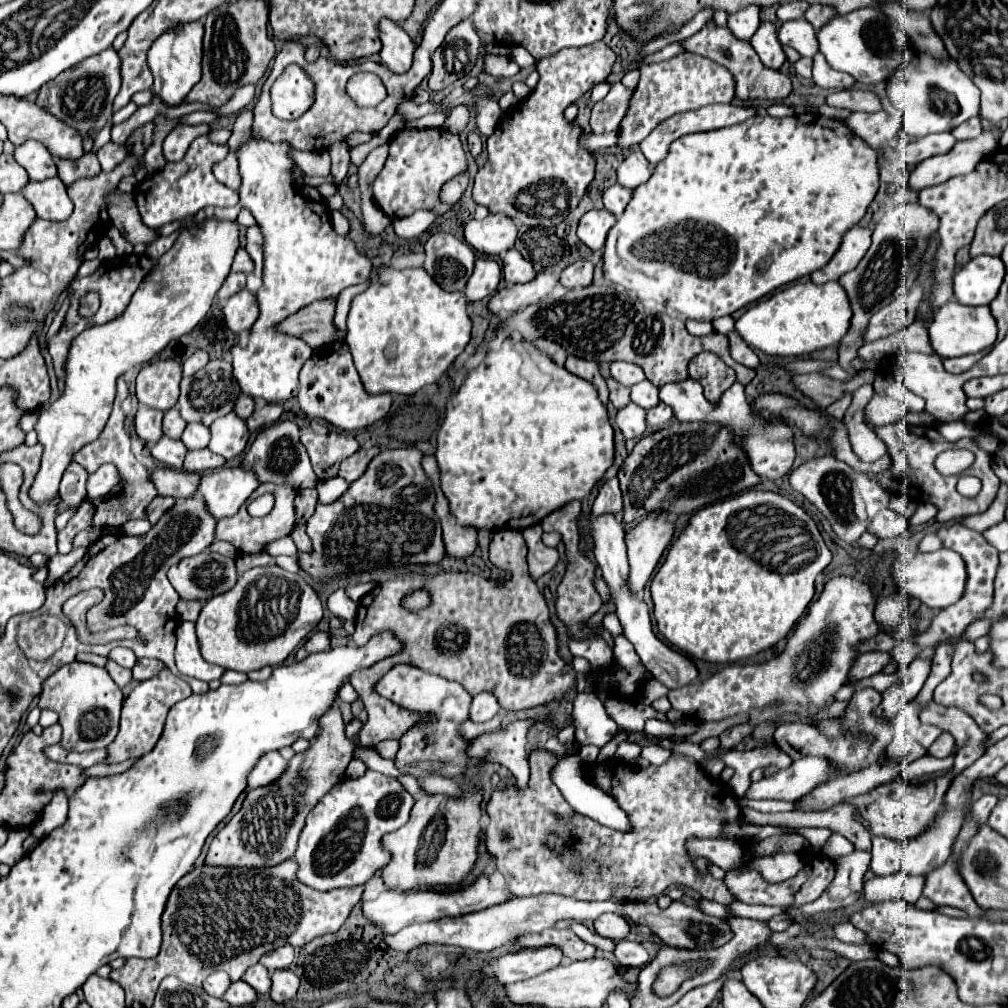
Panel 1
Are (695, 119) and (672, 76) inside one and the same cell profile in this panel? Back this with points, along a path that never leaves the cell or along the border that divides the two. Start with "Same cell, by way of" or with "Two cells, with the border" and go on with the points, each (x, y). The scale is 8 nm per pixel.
Two cells, with the border (644, 139), (652, 133), (652, 130), (656, 129), (660, 122), (671, 118), (674, 114), (697, 110), (709, 105), (716, 105), (717, 103), (731, 103)

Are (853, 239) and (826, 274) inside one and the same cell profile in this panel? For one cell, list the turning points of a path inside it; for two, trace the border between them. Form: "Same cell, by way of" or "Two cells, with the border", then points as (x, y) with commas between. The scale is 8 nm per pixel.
Same cell, by way of (848, 242), (839, 271)

